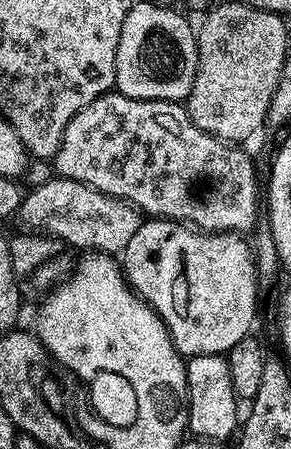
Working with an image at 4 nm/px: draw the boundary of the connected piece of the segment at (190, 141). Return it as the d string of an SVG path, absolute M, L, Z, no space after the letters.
M112 91L93 99L93 103L89 103L89 107L81 107L81 111L77 111L77 115L73 115L73 119L69 119L69 127L65 127L65 135L61 139L61 147L57 151L57 155L53 159L53 166L55 165L54 172L58 176L68 177L77 183L85 183L110 197L129 201L139 210L140 214L146 215L148 218L163 217L167 221L182 221L204 233L233 232L243 235L246 234L246 229L247 232L254 230L261 217L261 177L255 174L255 165L251 162L250 155L243 149L246 148L236 147L226 141L218 141L213 135L201 131L201 127L197 127L193 123L193 119L189 119L186 108L180 102L133 99L126 97L121 92Z

